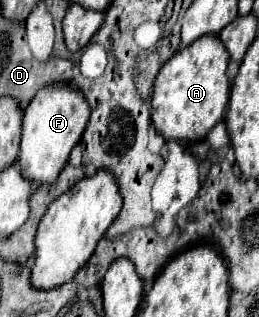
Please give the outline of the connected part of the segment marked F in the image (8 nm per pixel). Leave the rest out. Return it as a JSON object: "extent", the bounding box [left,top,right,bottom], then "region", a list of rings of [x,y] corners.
{"extent":[18,82,90,184],"region":[[[56,82],[36,92],[22,120],[22,142],[20,142],[20,156],[18,156],[22,174],[32,182],[52,184],[58,178],[64,164],[68,162],[70,150],[80,142],[88,118],[90,118],[90,106],[80,90]]]}

